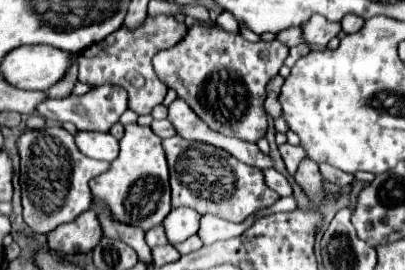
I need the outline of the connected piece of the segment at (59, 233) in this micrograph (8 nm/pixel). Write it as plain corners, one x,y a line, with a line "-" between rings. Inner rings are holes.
92,209
82,213
78,221
72,221
70,225
60,225
54,229
54,233
48,233
48,247
60,253
86,253
92,251
98,245
98,239
102,237
98,217

